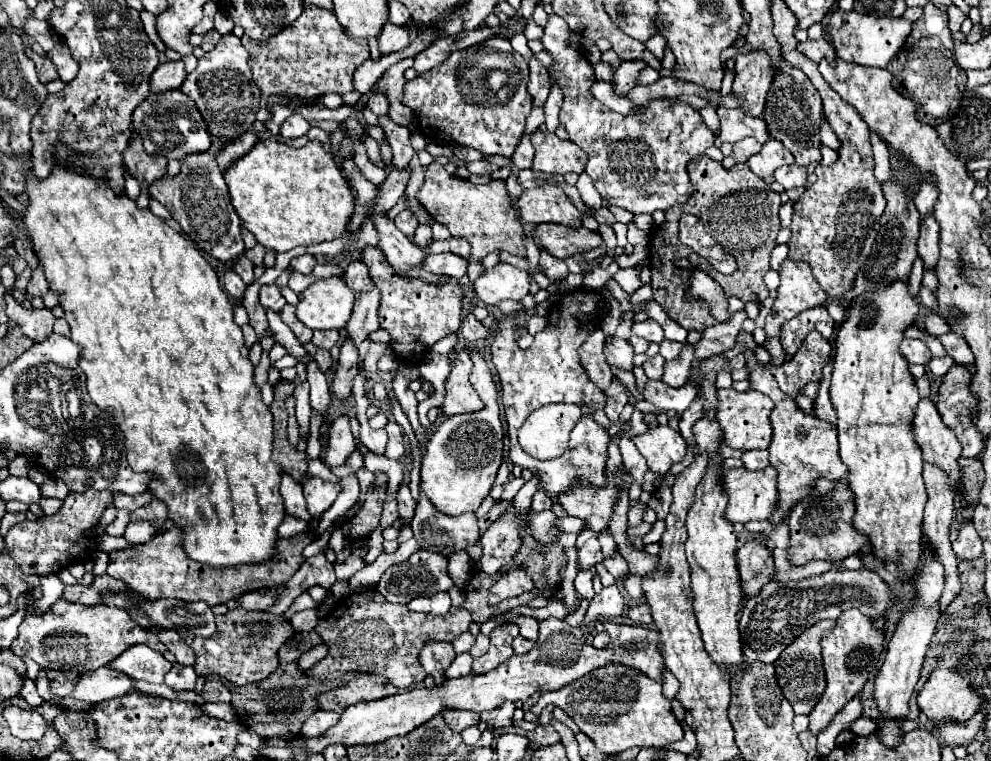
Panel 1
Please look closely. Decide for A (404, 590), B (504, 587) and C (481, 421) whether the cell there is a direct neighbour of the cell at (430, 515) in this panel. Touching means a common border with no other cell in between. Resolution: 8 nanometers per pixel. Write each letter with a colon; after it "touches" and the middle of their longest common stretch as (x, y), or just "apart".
A: touches (434, 551)
B: apart
C: touches (440, 510)

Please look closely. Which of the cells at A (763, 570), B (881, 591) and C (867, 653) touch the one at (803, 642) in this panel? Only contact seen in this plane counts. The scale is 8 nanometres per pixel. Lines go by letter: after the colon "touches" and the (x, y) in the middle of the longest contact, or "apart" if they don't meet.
A: apart
B: touches (800, 634)
C: touches (822, 667)

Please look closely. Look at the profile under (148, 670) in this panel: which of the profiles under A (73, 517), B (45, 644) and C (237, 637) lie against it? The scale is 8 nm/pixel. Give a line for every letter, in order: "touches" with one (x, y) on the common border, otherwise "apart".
A: apart
B: touches (135, 645)
C: apart

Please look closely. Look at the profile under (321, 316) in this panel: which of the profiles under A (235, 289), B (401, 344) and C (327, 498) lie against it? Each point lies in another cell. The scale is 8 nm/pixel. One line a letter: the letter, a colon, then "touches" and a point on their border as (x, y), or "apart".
A: apart
B: apart
C: apart

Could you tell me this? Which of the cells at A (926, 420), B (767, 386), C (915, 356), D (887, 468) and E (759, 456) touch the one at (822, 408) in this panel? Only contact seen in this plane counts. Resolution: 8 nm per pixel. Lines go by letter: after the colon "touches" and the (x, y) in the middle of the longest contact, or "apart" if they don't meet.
A: apart
B: touches (823, 419)
C: apart
D: touches (828, 388)
E: apart

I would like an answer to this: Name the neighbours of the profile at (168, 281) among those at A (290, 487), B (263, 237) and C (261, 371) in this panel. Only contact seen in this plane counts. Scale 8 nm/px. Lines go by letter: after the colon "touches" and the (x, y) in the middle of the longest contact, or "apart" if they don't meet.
A: touches (281, 495)
B: apart
C: touches (254, 378)

